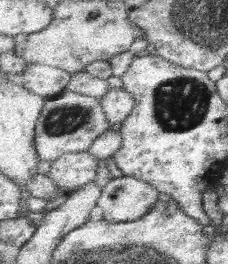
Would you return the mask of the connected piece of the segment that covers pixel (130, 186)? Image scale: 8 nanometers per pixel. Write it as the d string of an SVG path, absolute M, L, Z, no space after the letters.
M123 174L106 184L98 206L103 210L104 220L134 222L148 214L159 202L159 191L150 182Z

